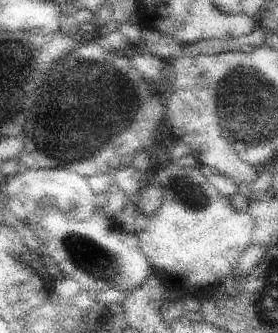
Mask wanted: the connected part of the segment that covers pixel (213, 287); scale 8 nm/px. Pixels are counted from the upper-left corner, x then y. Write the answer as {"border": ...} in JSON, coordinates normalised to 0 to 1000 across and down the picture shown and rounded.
{"border":[[[629,477],[565,495],[536,538],[586,568],[586,616],[550,652],[529,652],[522,682],[493,700],[493,724],[558,826],[594,862],[716,904],[766,898],[781,910],[867,886],[888,850],[888,814],[867,814],[860,772],[910,736],[903,694],[917,682],[917,652],[896,628],[831,622],[831,592],[795,586],[723,526],[716,502],[644,502]]]}

